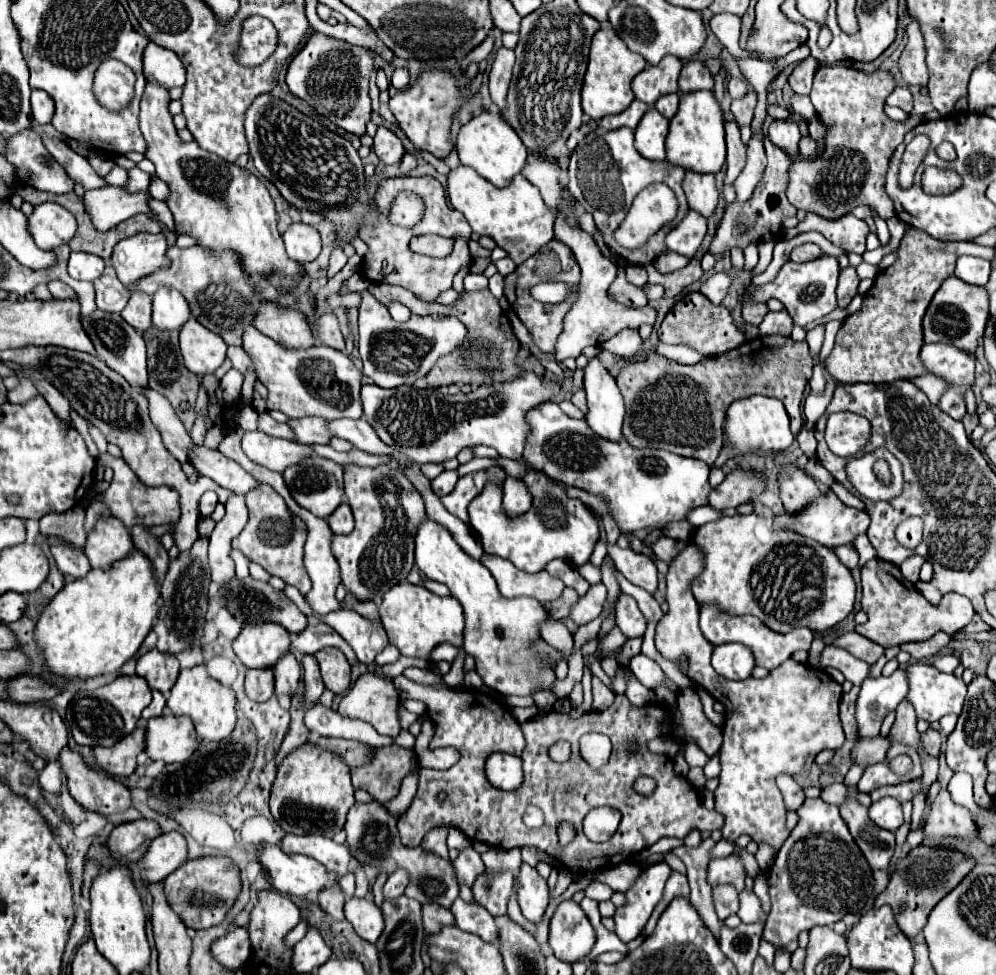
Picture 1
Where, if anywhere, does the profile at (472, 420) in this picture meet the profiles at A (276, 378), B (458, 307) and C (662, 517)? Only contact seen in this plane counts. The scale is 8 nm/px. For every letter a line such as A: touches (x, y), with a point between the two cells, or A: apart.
A: touches (361, 401)
B: touches (511, 381)
C: touches (527, 425)

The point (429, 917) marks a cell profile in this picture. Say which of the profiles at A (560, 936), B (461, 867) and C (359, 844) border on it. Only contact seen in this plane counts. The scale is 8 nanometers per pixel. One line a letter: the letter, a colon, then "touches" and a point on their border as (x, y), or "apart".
A: apart
B: apart
C: touches (436, 904)

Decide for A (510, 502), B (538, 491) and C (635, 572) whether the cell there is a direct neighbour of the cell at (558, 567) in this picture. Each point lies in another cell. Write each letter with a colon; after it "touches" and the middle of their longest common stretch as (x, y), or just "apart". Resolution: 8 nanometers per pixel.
A: apart
B: touches (563, 559)
C: apart

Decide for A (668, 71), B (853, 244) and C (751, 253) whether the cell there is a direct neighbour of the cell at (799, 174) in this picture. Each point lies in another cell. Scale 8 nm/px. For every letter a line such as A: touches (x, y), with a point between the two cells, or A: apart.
A: apart
B: touches (826, 217)
C: apart

